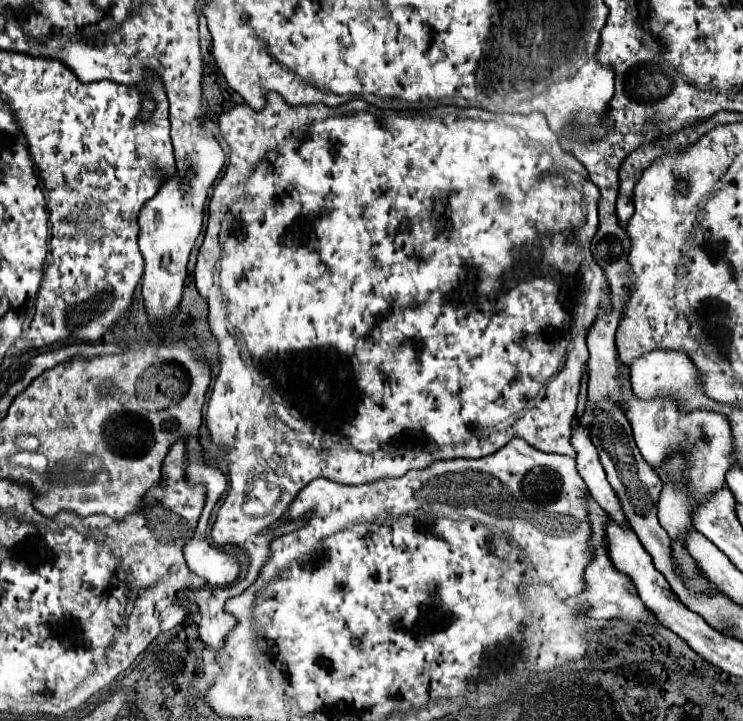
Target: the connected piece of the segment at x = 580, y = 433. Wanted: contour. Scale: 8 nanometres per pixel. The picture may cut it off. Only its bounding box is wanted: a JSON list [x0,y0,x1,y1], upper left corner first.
[571,424,627,522]

